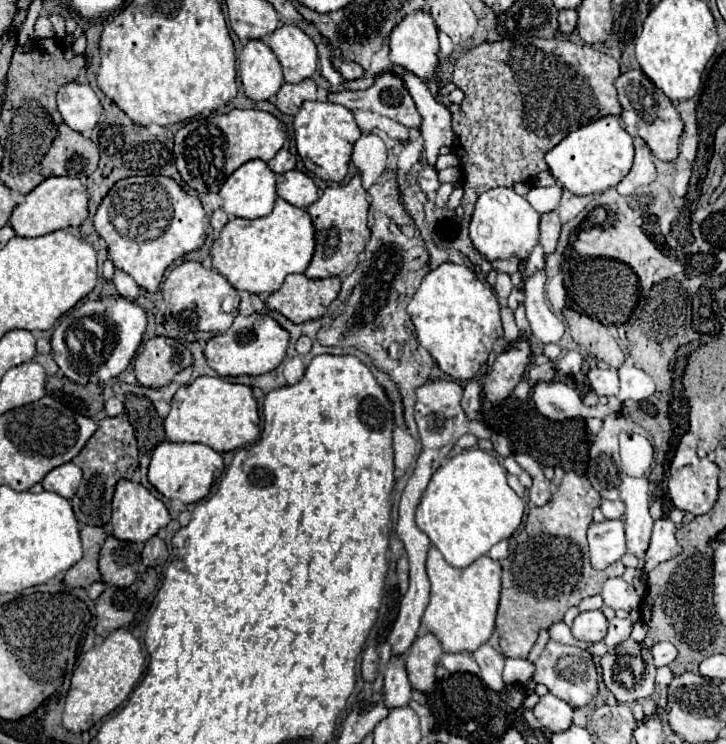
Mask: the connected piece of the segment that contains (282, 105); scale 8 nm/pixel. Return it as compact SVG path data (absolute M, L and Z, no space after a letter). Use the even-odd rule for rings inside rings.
M310 78L302 80L298 84L282 84L282 88L278 90L276 98L278 98L276 108L282 114L294 116L298 112L298 108L302 106L302 102L316 100L316 84Z

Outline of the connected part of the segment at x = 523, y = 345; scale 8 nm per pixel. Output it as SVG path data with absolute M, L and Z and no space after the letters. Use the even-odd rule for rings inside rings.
M520 338L508 352L496 358L492 370L484 380L484 398L490 404L500 404L514 392L516 384L522 380L522 374L530 362L530 346Z

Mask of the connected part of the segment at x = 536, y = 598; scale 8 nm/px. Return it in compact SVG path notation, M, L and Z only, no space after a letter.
M566 472L552 500L546 506L530 508L524 530L508 540L510 552L502 562L502 596L496 618L504 656L526 658L540 628L562 620L566 610L578 606L584 598L600 594L608 578L622 576L622 562L616 562L608 570L594 570L588 558L586 530L592 524L592 512L600 506L600 500L588 478Z

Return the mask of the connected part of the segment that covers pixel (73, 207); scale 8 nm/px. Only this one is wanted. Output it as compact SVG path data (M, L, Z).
M52 176L24 196L24 202L18 204L10 216L10 226L14 228L16 236L36 238L62 228L78 228L86 220L86 216L88 216L88 192L80 184L80 180L66 176Z

